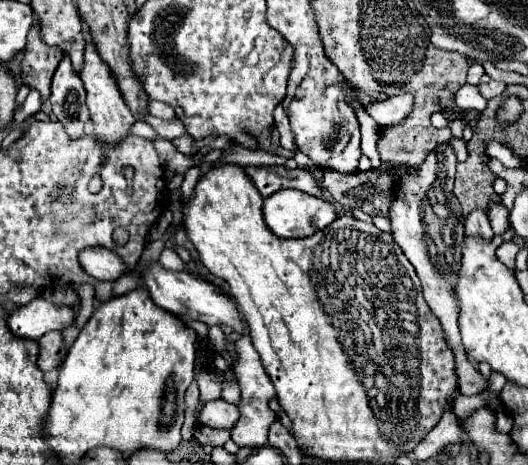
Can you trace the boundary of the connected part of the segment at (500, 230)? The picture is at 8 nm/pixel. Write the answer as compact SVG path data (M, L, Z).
M491 201L487 217L491 221L491 227L493 227L495 235L503 235L509 229L509 209L503 207L503 203Z

